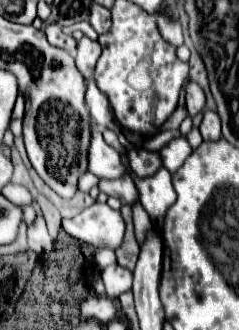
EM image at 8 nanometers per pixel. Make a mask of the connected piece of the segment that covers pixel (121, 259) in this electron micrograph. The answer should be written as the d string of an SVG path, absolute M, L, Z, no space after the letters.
M123 205L121 207L121 215L125 219L125 225L127 225L127 231L125 231L125 241L121 245L121 249L117 251L117 263L121 267L127 267L127 269L133 269L135 261L137 261L137 253L139 253L139 243L135 239L135 231L133 231L133 219L131 219L131 207L129 205Z

